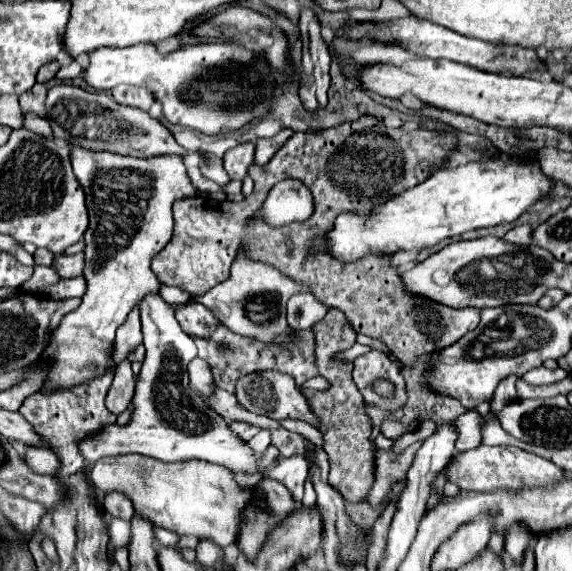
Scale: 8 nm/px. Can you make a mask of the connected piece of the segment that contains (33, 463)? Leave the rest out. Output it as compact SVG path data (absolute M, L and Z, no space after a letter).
M29 446L24 458L29 467L38 474L54 475L60 467L56 455L47 448Z

